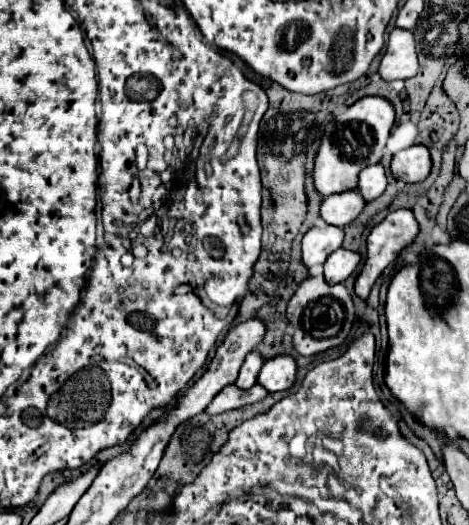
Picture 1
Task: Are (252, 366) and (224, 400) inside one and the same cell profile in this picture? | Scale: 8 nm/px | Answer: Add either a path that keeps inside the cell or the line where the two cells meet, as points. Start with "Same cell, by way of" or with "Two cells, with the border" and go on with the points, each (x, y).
Two cells, with the border (234, 384), (237, 385), (237, 387), (240, 387), (241, 389), (247, 390), (253, 387), (253, 385), (255, 385), (255, 383), (258, 382)

